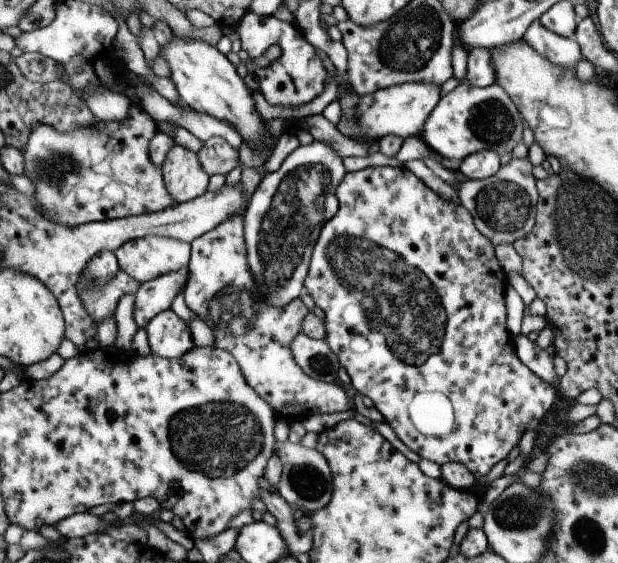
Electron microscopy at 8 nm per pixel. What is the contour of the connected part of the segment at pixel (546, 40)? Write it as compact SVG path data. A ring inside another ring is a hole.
M537 18L527 26L522 38L537 54L555 66L574 70L575 64L583 60L576 42L547 30Z

